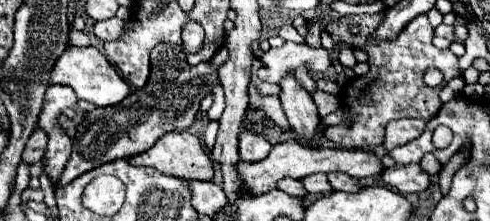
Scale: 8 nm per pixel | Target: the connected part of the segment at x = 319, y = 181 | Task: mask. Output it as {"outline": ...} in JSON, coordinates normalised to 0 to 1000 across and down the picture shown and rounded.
{"outline":[[[637,783],[633,801],[620,801],[616,810],[616,837],[637,882],[669,882],[669,873],[678,873],[678,846],[669,828],[669,801],[657,792],[657,783]]]}

